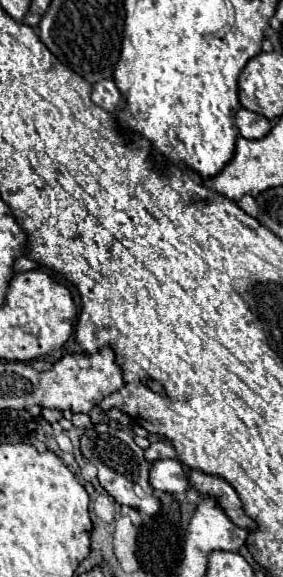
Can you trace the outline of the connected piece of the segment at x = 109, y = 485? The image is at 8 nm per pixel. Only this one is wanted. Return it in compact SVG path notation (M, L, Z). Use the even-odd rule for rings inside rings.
M95 424L93 428L85 430L81 438L81 452L83 456L97 466L99 484L123 506L131 506L145 516L155 516L161 510L161 500L155 496L155 490L149 484L149 470L151 464L145 460L143 450L135 444L133 436L121 428L109 424Z

